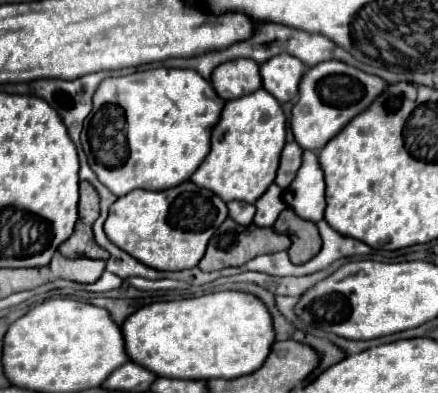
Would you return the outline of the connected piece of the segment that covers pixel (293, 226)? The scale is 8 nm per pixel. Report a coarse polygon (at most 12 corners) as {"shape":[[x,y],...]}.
{"shape":[[285,208],[273,228],[291,238],[293,264],[311,260],[321,238],[317,226]]}

